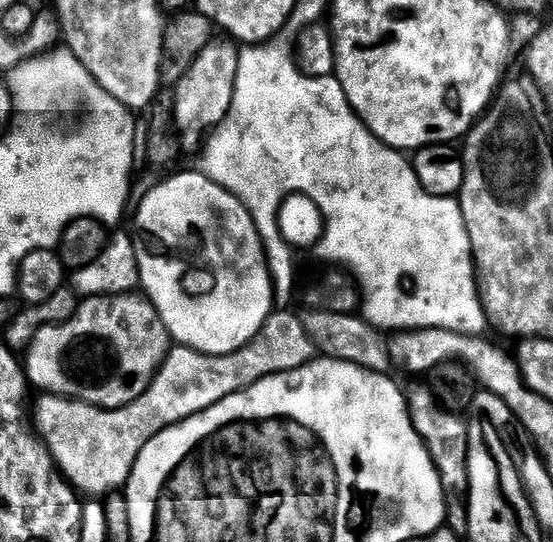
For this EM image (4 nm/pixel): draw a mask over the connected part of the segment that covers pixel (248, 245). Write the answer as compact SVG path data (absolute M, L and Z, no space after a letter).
M203 172L176 174L158 181L161 183L147 191L137 206L131 237L139 260L140 289L159 312L176 345L204 354L230 354L253 341L275 310L275 283L269 273L265 244L255 228L255 220L251 220L247 208L230 190L215 184Z

